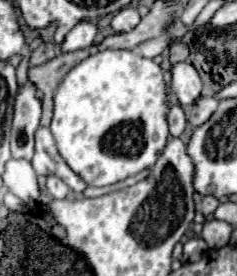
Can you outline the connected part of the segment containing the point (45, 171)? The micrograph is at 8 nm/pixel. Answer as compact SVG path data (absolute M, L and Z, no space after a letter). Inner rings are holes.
M39 128L35 132L35 156L33 156L33 168L39 176L57 176L61 178L73 192L83 192L85 182L61 160L53 134L49 128Z

